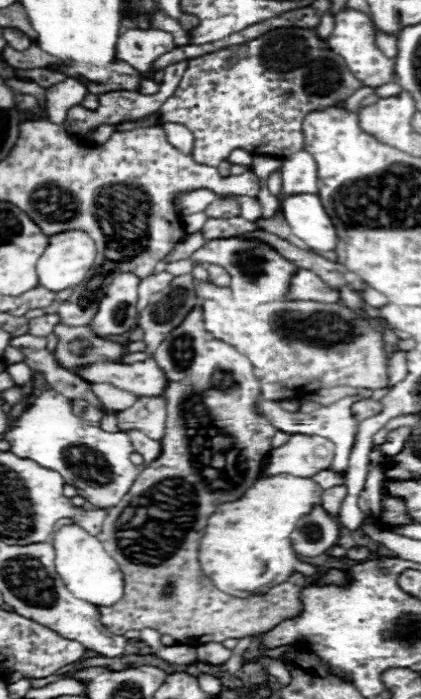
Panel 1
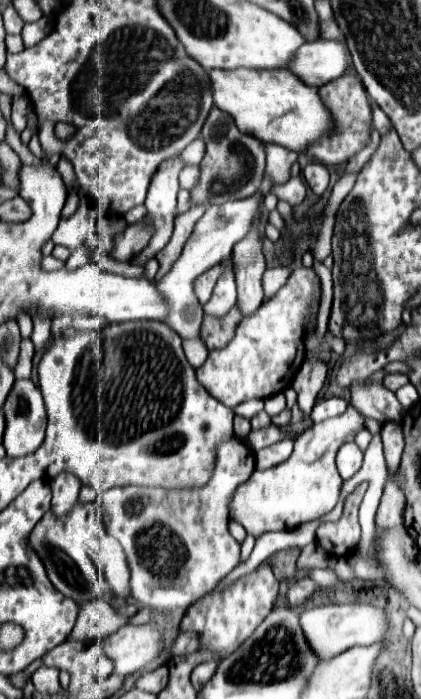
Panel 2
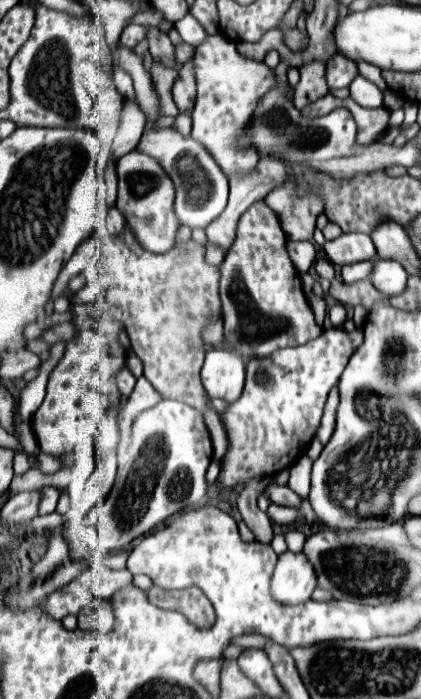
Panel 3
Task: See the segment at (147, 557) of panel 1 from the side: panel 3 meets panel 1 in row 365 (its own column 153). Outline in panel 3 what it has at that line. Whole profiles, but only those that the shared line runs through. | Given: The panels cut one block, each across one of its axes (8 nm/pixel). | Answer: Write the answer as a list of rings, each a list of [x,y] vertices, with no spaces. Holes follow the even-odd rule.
[[[132,150],[118,160],[116,170],[118,170],[116,206],[124,214],[126,224],[132,228],[136,240],[150,252],[170,250],[176,242],[180,222],[176,220],[176,214],[174,214],[176,188],[168,178],[168,174],[164,174],[164,168],[160,168],[160,162],[148,154]]]

